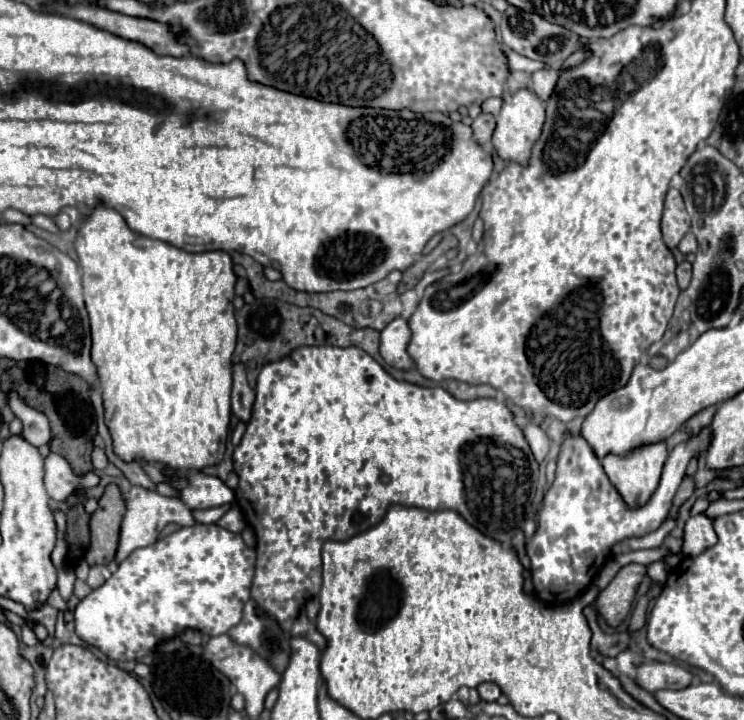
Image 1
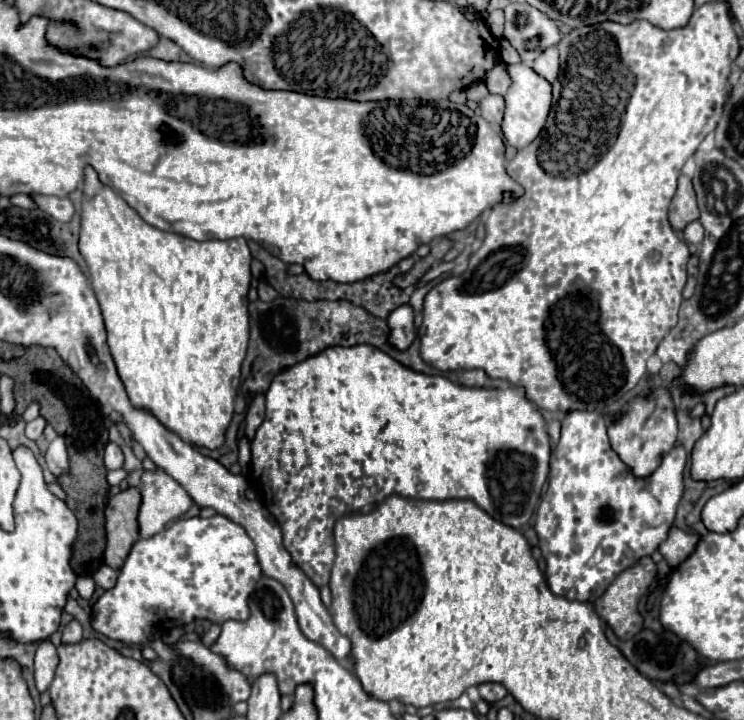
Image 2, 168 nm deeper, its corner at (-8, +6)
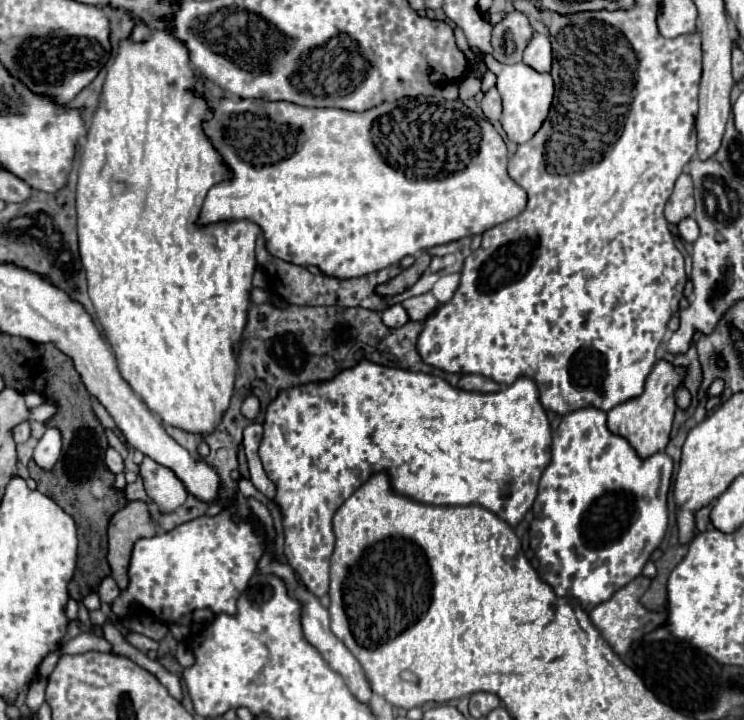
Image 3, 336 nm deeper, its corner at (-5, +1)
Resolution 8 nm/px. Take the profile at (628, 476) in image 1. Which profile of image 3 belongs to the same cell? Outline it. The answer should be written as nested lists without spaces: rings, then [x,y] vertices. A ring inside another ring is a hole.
[[[658,360],[646,378],[644,394],[638,398],[632,398],[628,402],[622,402],[620,406],[616,406],[608,412],[608,428],[614,434],[624,436],[634,446],[638,456],[642,456],[642,458],[662,452],[668,444],[670,428],[672,428],[672,420],[674,420],[674,410],[676,410],[674,392],[676,392],[676,388],[682,386],[684,378],[686,378],[686,368],[674,366],[666,360]]]

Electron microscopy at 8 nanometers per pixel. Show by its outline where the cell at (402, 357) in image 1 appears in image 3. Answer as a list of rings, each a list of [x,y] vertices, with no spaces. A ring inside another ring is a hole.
[[[394,304],[390,308],[386,308],[382,312],[382,322],[390,328],[398,328],[398,326],[404,326],[408,322],[408,312],[402,308],[402,304]]]

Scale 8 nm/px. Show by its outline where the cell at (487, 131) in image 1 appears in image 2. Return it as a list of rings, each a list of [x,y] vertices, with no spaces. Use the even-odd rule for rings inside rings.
[[[487,95],[481,101],[481,115],[491,125],[501,125],[501,121],[503,121],[503,109],[505,109],[505,101],[503,101],[501,95]]]

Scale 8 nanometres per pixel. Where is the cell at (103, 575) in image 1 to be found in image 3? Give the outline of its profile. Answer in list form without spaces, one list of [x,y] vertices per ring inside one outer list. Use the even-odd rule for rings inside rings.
[[[106,576],[106,578],[102,580],[102,584],[100,584],[100,588],[98,588],[98,596],[100,596],[100,600],[106,602],[106,604],[112,604],[112,602],[120,596],[120,588],[118,588],[118,584],[114,582],[112,576]]]

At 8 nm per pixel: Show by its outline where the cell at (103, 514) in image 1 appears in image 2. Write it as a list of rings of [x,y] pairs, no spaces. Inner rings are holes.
[[[129,487],[113,495],[105,507],[105,563],[109,567],[121,567],[127,559],[133,543],[139,539],[137,511],[141,505],[141,495],[135,487]]]

